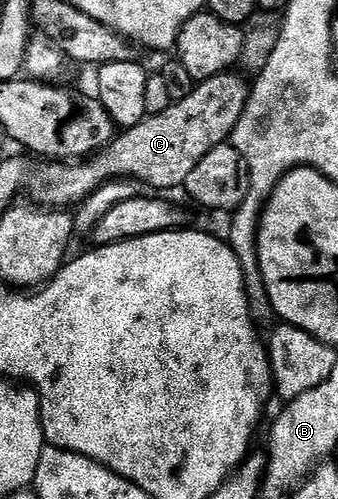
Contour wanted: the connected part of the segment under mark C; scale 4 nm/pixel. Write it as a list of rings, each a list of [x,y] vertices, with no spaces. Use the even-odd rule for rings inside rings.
[[[227,71],[195,84],[188,99],[173,102],[164,111],[149,114],[136,127],[121,130],[106,149],[81,163],[38,163],[42,165],[30,173],[29,200],[54,211],[66,211],[81,205],[101,185],[119,179],[147,181],[154,191],[185,186],[196,163],[217,145],[227,144],[244,115],[248,85],[236,74]]]

